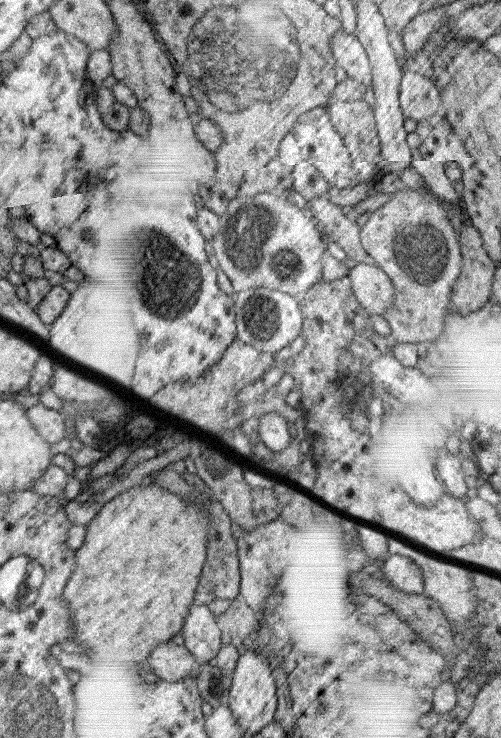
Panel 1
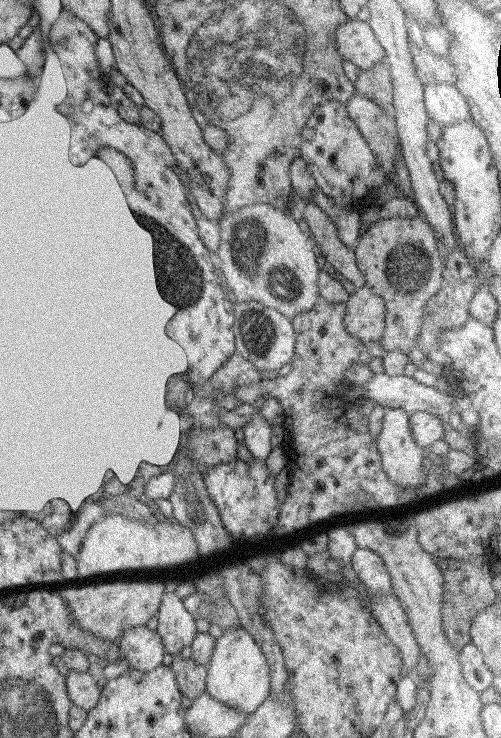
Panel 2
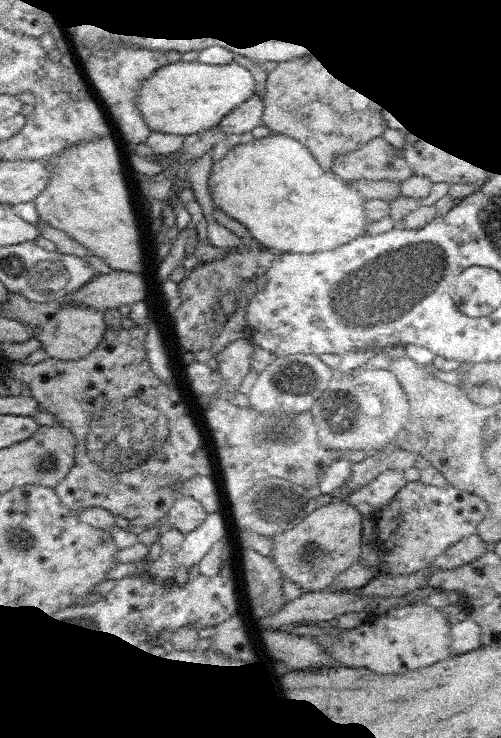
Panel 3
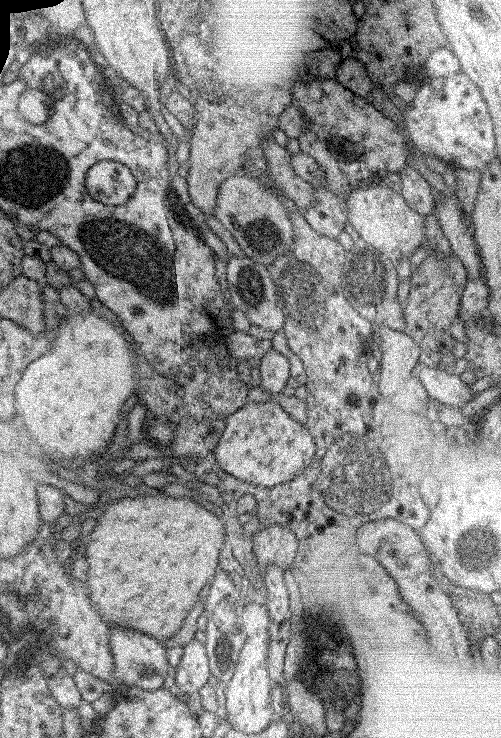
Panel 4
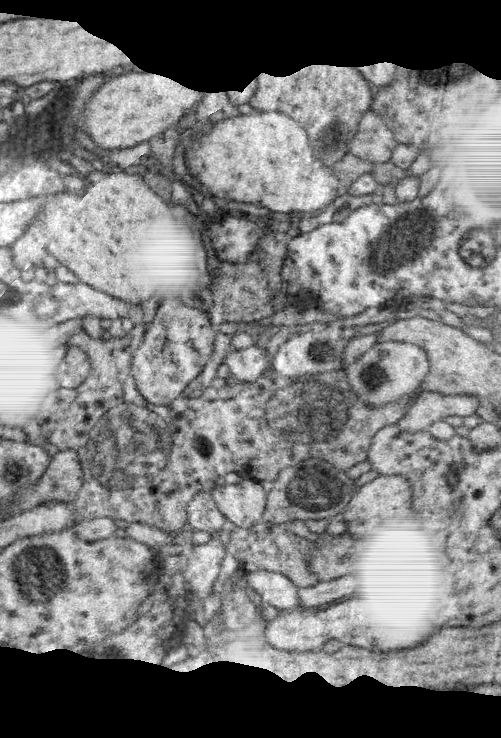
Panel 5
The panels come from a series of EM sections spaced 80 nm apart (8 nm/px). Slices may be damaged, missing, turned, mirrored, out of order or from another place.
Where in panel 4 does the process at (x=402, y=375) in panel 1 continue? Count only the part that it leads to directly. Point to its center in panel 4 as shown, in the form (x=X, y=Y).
(x=448, y=389)

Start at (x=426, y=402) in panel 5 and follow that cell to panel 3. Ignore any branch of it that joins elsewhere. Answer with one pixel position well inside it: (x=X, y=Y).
(x=375, y=464)

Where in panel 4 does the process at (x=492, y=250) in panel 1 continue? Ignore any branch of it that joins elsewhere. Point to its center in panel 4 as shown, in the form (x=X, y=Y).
(x=351, y=141)

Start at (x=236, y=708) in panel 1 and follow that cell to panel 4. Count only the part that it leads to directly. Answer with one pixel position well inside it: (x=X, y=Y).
(x=249, y=697)

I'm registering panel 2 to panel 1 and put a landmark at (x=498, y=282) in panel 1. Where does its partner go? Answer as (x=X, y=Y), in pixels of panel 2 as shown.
(x=480, y=294)

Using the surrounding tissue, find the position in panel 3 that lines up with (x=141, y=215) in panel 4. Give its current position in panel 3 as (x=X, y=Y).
(x=433, y=304)

